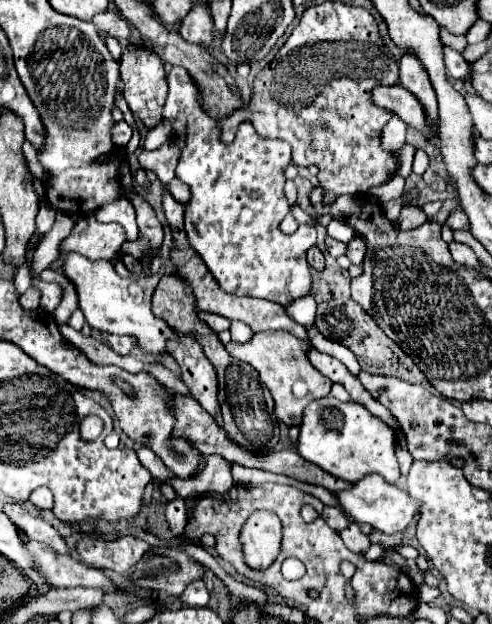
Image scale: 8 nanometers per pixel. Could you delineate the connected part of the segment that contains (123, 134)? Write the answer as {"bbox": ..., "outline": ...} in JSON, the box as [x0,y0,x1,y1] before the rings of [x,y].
{"bbox":[112,120,132,146],"outline":[[[124,120],[118,122],[118,124],[112,128],[112,140],[114,140],[118,146],[126,146],[126,144],[130,142],[130,138],[132,138],[132,128],[130,128],[128,124],[124,124]]]}

